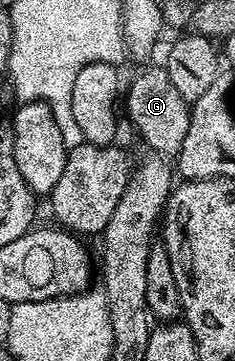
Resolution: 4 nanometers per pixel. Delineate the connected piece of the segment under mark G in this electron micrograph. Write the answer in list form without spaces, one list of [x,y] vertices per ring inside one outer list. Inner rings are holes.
[[[164,66],[149,67],[137,80],[133,83],[133,88],[128,88],[127,99],[129,95],[129,119],[137,126],[137,131],[141,134],[141,139],[146,143],[150,152],[156,153],[162,157],[176,156],[183,145],[183,137],[187,137],[187,129],[189,128],[189,116],[191,114],[190,104],[179,93],[179,89],[175,89],[175,85],[171,85],[171,77]]]

